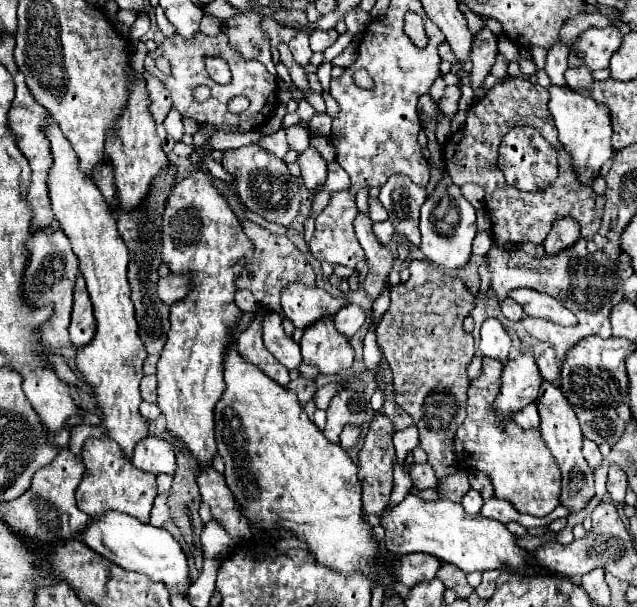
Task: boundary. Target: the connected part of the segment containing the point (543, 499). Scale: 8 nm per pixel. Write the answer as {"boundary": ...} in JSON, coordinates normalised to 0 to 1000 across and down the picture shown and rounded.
{"boundary":[[[757,588],[757,618],[735,638],[735,687],[716,710],[716,763],[722,773],[750,773],[772,786],[776,815],[801,825],[816,845],[857,852],[879,832],[879,773],[854,733],[848,710],[816,707],[807,694],[797,694],[791,710],[779,700],[776,657],[785,644],[785,595]]]}

